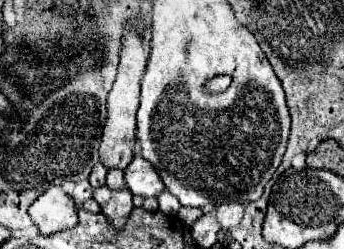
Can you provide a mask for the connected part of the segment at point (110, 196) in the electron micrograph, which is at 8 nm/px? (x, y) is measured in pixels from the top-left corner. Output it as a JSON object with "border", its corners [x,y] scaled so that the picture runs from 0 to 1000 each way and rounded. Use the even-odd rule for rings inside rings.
{"border":[[[308,743],[273,759],[273,799],[291,815],[297,855],[308,863],[314,896],[349,928],[378,863],[378,847],[390,839],[384,823],[384,775],[378,767],[326,767]]]}

